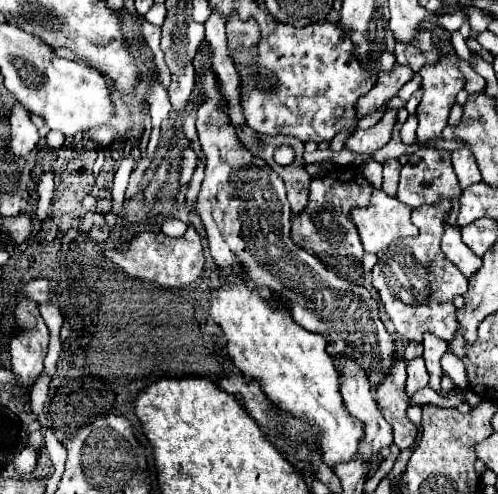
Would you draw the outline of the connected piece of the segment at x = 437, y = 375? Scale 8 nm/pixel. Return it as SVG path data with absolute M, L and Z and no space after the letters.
M424 335L424 361L426 361L426 369L430 373L430 383L428 387L434 389L438 395L448 397L448 393L442 393L440 387L440 379L442 379L442 367L440 367L440 359L442 355L448 351L448 343L438 339L436 335Z

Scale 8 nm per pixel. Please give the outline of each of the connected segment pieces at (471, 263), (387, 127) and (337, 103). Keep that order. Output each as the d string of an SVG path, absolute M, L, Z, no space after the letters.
M446 223L446 231L442 237L442 251L446 255L446 259L450 259L468 279L470 275L474 275L474 271L478 271L478 267L482 267L482 259L476 257L460 239L460 229L450 227Z
M390 109L384 113L382 121L376 123L374 127L362 131L354 131L350 138L346 139L346 149L350 149L352 153L362 153L362 155L372 155L374 151L378 151L380 147L384 147L390 141L394 123L397 122L397 109Z
M266 17L268 21L260 25L260 47L254 47L256 55L246 55L248 51L238 51L232 55L232 63L240 75L240 107L246 119L246 125L258 133L266 135L292 135L300 141L330 141L340 131L354 131L358 117L354 103L374 87L378 77L360 67L358 57L354 55L354 43L339 24L328 22L314 23L308 27L290 27L280 25L276 19Z

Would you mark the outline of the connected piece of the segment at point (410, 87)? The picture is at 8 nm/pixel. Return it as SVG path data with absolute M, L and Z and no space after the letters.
M418 73L414 74L414 77L406 83L398 92L398 96L408 101L410 97L415 93L421 86L421 77L418 75Z

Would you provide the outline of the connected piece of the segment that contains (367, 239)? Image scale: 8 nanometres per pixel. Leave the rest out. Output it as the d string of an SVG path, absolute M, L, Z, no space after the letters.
M376 189L370 197L370 205L352 209L350 217L358 227L362 247L366 253L378 253L386 249L394 239L418 235L418 227L410 221L412 209L400 203L396 197Z

